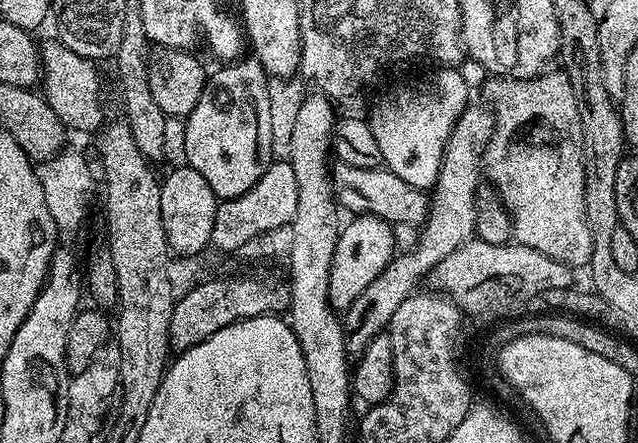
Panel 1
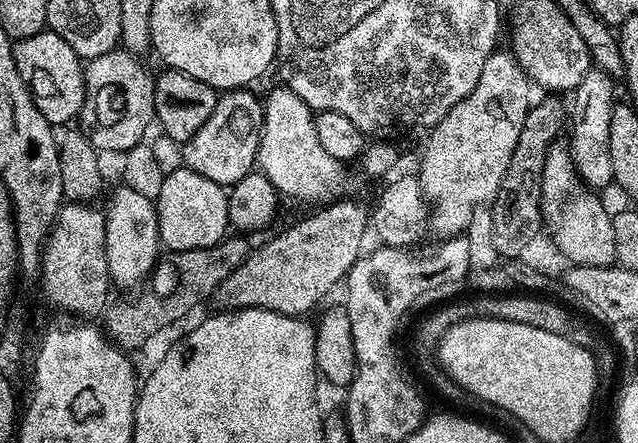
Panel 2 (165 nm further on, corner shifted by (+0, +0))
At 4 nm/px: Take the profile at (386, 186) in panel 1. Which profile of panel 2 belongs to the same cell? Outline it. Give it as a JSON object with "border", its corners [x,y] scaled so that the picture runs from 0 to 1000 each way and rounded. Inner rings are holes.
{"border":[[[434,194],[418,219],[412,219],[414,282],[408,305],[408,327],[401,366],[406,386],[429,418],[437,420],[436,431],[440,445],[459,442],[464,451],[491,451],[491,463],[506,465],[516,456],[525,456],[547,440],[545,422],[552,406],[545,400],[541,363],[524,357],[511,343],[509,332],[498,316],[498,300],[494,291],[494,260],[491,246],[467,221],[456,203],[444,194]]]}

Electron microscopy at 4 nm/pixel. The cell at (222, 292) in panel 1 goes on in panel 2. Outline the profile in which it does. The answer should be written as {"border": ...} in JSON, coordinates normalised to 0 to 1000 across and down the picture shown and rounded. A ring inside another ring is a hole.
{"border":[[[534,447],[494,472],[491,488],[453,510],[447,524],[426,533],[408,562],[390,567],[389,578],[337,655],[335,677],[351,700],[373,695],[409,695],[434,704],[439,713],[475,716],[500,677],[508,677],[527,650],[527,639],[544,625],[555,591],[567,576],[564,558],[571,551],[571,521],[580,515],[580,479],[575,467],[556,460],[552,447]]]}

